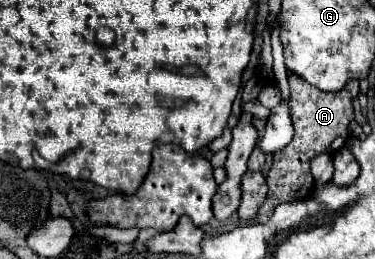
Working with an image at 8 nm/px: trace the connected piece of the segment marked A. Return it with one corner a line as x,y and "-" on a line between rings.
289,73
289,85
291,85
289,109
291,109
291,119
295,125
295,137
287,147
273,153
273,165
265,177
269,193
267,193
265,203
259,209
259,215
257,215
259,223
265,223
273,215
273,209
279,203
299,201
313,191
313,177
309,171
309,161
323,151
331,151
333,147
339,147
341,141
343,143
347,141
349,123
353,119
351,101
359,93
357,81
349,81
349,85
345,85
341,93
321,93
319,89
313,89
311,85
301,81
299,77
291,77
291,73

